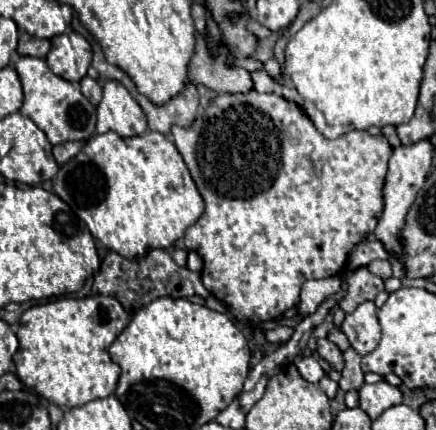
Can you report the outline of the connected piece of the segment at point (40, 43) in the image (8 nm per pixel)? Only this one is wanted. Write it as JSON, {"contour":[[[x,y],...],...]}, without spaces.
{"contour":[[[26,32],[20,34],[18,38],[18,54],[20,56],[36,56],[36,58],[44,58],[50,50],[50,40],[42,40],[42,38],[34,38]]]}

